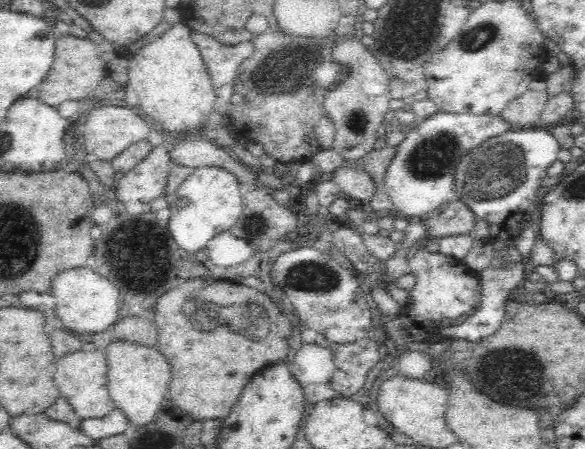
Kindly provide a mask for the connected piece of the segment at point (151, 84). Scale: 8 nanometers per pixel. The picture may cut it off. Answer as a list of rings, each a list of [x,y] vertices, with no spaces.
[[[181,19],[179,22],[167,26],[163,34],[160,33],[157,39],[146,43],[128,59],[128,84],[138,94],[140,109],[144,110],[148,116],[160,119],[161,128],[170,133],[186,134],[198,131],[211,113],[214,103],[214,87],[208,76],[200,48],[194,43],[192,31],[193,29]]]

